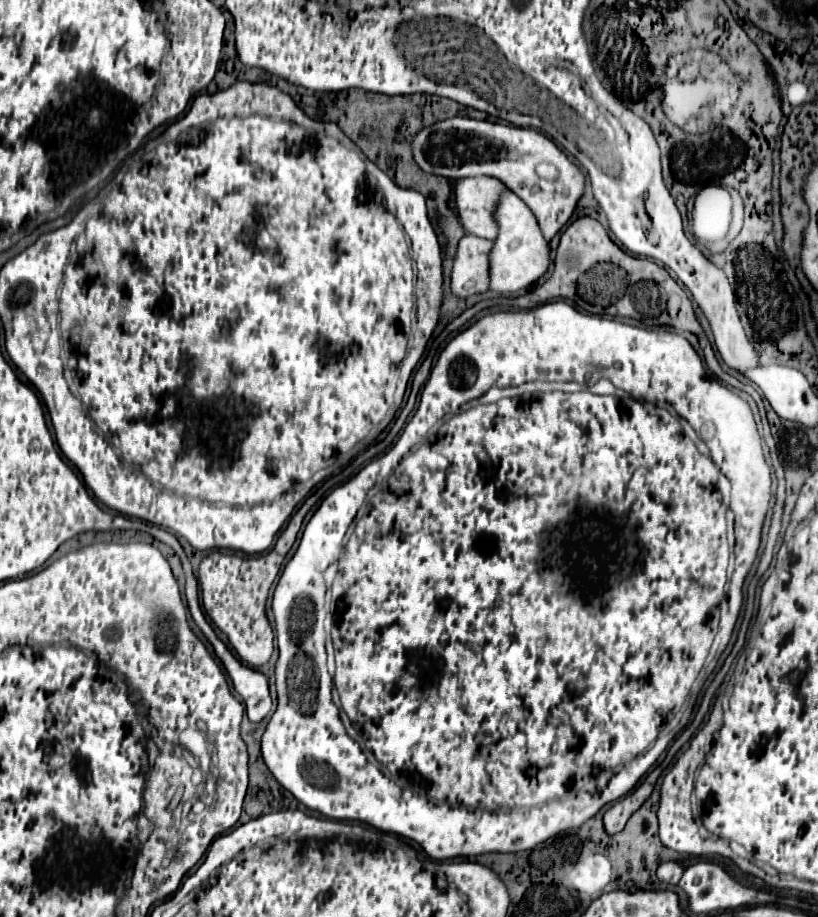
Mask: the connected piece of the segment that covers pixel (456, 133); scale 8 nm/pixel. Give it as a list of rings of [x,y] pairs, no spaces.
[[[450,118],[420,130],[412,140],[416,164],[430,174],[450,180],[468,176],[494,176],[520,196],[538,218],[542,234],[552,240],[572,216],[584,194],[580,168],[544,134],[532,128],[482,122],[474,118]]]

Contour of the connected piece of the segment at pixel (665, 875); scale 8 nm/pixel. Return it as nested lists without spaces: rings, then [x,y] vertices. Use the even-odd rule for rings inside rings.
[[[662,862],[660,868],[658,868],[658,878],[662,882],[668,882],[668,884],[678,884],[680,878],[682,878],[682,872],[684,872],[682,864],[678,864],[678,862]]]

